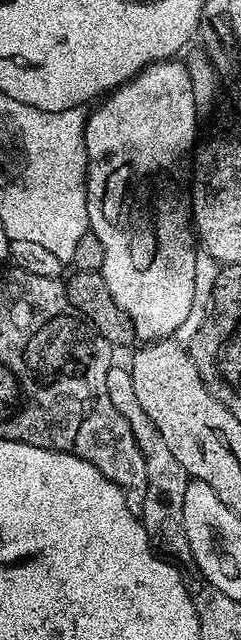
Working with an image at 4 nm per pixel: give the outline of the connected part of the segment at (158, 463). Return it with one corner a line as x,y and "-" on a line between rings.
114,365
107,373
107,393
111,397
111,405
123,413
123,417
131,425
131,433
135,433
135,441
143,453
143,461
147,465
147,497
143,501
143,513
139,516
145,530
161,539
184,540
183,529
183,493
187,493
190,476
186,475
183,465
175,461
171,449
167,449
167,441
163,441
159,429
155,429
155,421
147,417
143,405
135,397
135,387
131,381
128,366

